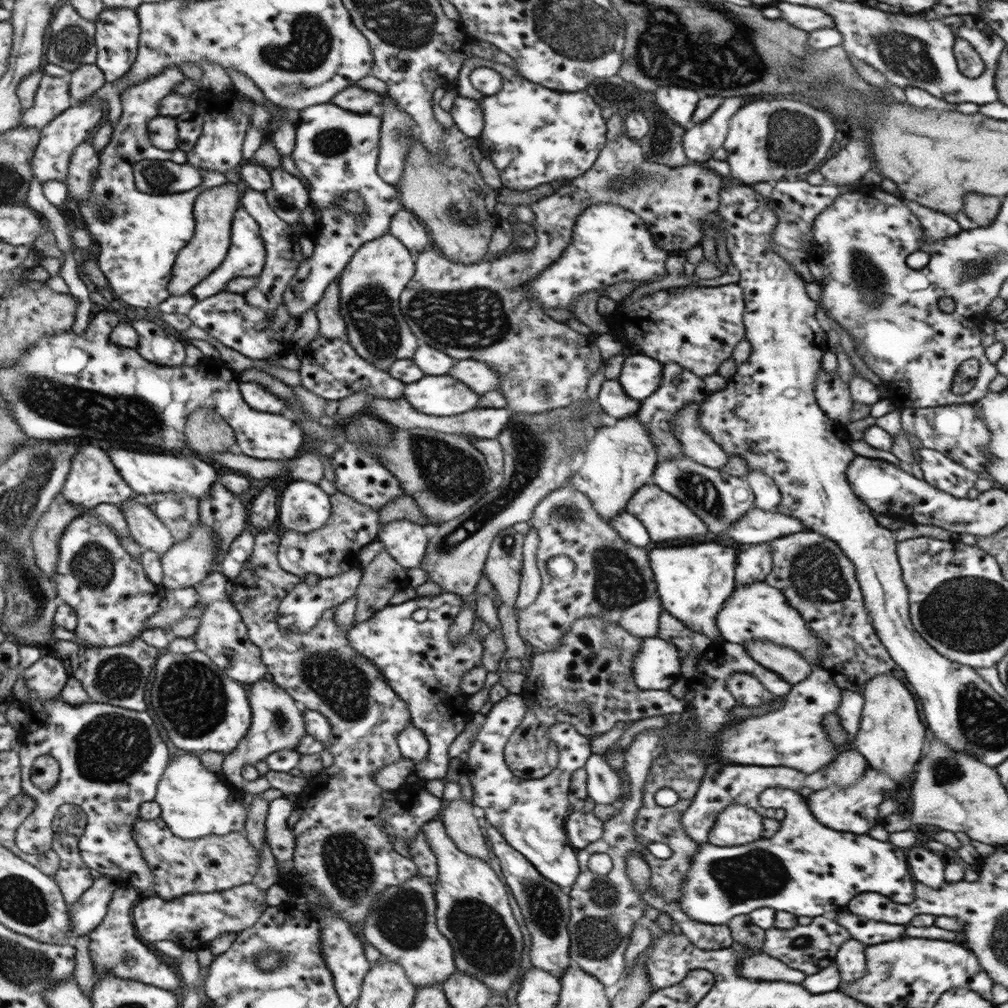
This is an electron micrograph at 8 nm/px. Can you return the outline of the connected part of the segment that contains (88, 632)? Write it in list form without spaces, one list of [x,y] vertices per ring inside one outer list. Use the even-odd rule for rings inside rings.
[[[81,514],[64,529],[62,540],[59,542],[59,564],[56,565],[56,576],[53,578],[56,596],[69,604],[76,613],[75,628],[78,643],[86,647],[116,647],[130,643],[136,636],[141,636],[147,628],[147,621],[155,616],[158,602],[162,594],[158,592],[158,585],[144,574],[143,563],[132,558],[120,544],[116,532],[104,523],[98,516]],[[112,606],[118,606],[122,614],[106,614],[104,610],[112,612]]]

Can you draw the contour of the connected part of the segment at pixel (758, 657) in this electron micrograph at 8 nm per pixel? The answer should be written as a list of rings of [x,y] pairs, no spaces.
[[[760,640],[746,642],[744,646],[756,662],[768,670],[773,670],[792,685],[806,680],[814,669],[814,666],[806,662],[801,654],[787,646]]]

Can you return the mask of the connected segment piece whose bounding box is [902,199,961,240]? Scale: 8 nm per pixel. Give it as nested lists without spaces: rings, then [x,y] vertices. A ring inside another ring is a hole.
[[[902,199],[902,201],[910,209],[910,212],[918,217],[923,229],[931,239],[942,240],[949,236],[954,237],[961,231],[960,225],[953,216],[908,199]]]

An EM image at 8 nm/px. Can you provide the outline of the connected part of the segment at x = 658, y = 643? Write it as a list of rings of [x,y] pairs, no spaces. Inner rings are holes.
[[[658,637],[644,639],[640,652],[633,660],[633,677],[636,686],[642,690],[668,690],[681,677],[680,666],[679,650],[674,644]]]

